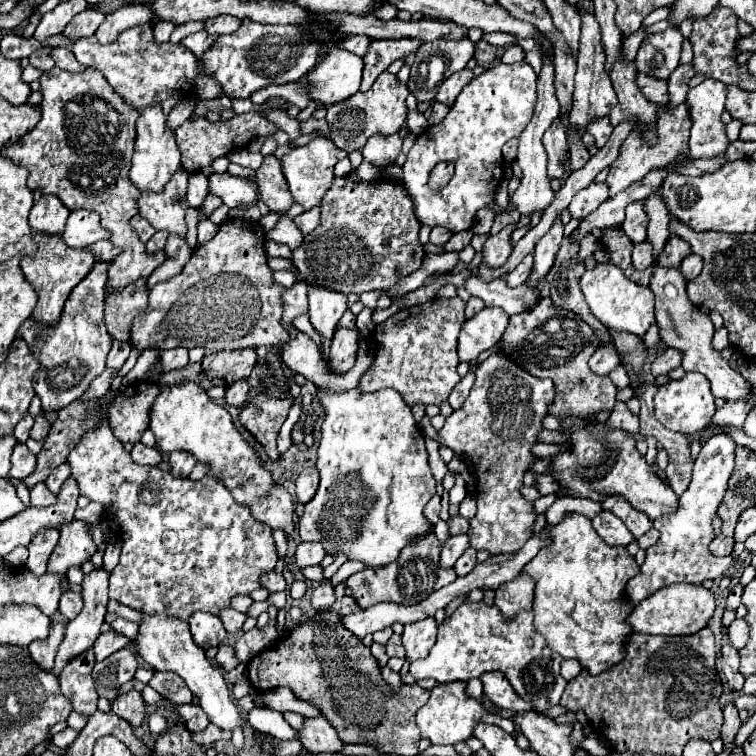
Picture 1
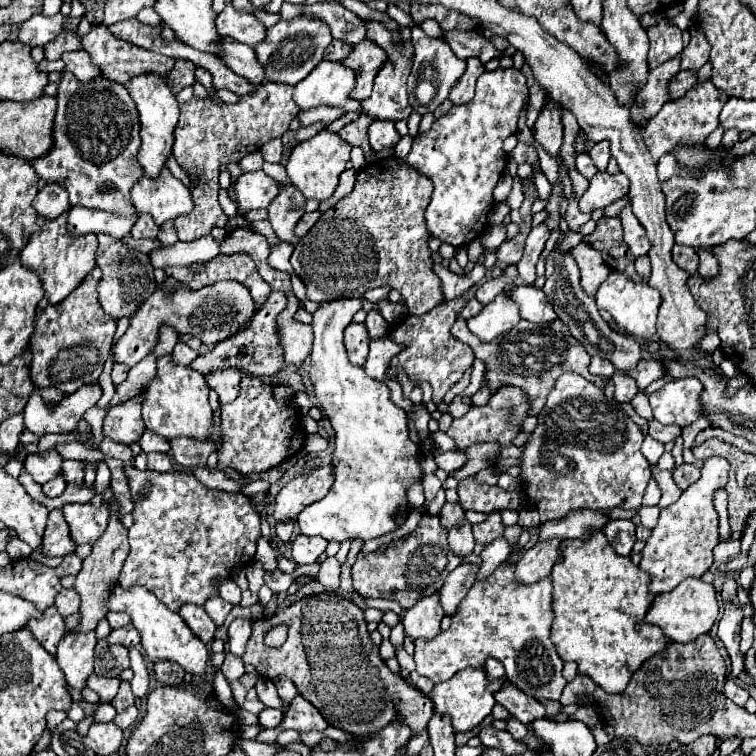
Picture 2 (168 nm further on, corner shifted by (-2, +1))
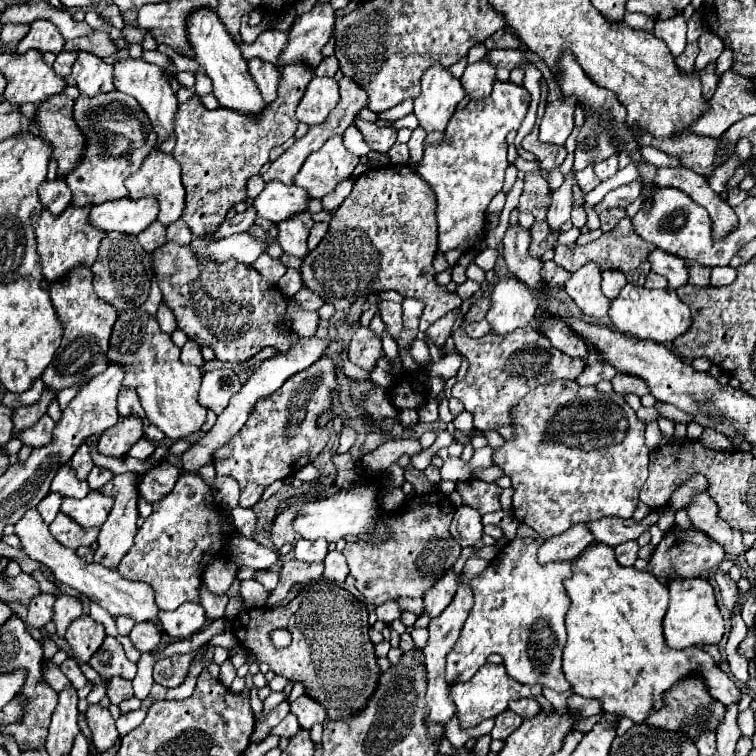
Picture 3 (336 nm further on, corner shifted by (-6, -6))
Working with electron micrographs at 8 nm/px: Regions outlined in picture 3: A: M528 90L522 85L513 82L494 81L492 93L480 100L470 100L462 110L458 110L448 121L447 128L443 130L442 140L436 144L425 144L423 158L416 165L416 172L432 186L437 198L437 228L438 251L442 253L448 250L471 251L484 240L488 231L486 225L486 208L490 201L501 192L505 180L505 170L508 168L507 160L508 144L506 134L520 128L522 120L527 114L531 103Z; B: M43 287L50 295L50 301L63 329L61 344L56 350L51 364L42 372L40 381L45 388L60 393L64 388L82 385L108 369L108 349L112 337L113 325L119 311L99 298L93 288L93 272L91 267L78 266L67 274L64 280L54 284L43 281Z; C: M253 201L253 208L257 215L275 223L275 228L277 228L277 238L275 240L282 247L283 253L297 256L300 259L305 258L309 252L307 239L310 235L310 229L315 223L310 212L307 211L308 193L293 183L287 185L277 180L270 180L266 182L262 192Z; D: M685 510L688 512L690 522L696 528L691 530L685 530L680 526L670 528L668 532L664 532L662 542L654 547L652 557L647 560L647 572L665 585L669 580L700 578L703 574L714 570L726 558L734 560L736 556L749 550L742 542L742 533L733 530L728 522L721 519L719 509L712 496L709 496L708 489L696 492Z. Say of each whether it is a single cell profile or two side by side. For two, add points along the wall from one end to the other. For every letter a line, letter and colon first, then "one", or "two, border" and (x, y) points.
A: one
B: one
C: two, border (306, 211), (300, 211), (289, 218), (275, 223)
D: two, border (696, 528), (698, 527), (705, 531), (714, 539), (723, 548), (726, 557)

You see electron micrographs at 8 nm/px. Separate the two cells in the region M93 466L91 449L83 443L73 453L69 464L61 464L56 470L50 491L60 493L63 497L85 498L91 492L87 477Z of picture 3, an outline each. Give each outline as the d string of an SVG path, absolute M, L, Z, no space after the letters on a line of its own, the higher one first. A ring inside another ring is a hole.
M86 443L80 445L76 453L73 453L69 465L76 472L76 478L80 481L87 481L88 474L95 464L91 457L91 449L88 449Z
M61 464L50 483L50 491L60 493L63 497L85 498L91 489L87 481L76 478L76 472L69 464Z

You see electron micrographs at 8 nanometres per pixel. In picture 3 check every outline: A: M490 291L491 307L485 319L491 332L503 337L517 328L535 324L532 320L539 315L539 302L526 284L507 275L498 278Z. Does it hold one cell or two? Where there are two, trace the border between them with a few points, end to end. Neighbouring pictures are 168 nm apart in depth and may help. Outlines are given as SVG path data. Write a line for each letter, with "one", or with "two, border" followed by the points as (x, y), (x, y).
A: one

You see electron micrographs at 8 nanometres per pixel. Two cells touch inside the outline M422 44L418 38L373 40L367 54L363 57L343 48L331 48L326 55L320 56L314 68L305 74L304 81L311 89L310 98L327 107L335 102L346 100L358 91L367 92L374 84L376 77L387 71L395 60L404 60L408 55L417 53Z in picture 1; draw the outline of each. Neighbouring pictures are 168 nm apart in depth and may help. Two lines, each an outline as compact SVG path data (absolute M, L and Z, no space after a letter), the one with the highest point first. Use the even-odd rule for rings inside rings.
M418 38L373 40L363 56L364 69L359 90L370 90L379 74L387 71L395 60L404 60L408 55L417 53L422 44Z
M331 48L305 74L304 81L311 89L311 100L327 107L357 94L363 69L363 57L343 48Z

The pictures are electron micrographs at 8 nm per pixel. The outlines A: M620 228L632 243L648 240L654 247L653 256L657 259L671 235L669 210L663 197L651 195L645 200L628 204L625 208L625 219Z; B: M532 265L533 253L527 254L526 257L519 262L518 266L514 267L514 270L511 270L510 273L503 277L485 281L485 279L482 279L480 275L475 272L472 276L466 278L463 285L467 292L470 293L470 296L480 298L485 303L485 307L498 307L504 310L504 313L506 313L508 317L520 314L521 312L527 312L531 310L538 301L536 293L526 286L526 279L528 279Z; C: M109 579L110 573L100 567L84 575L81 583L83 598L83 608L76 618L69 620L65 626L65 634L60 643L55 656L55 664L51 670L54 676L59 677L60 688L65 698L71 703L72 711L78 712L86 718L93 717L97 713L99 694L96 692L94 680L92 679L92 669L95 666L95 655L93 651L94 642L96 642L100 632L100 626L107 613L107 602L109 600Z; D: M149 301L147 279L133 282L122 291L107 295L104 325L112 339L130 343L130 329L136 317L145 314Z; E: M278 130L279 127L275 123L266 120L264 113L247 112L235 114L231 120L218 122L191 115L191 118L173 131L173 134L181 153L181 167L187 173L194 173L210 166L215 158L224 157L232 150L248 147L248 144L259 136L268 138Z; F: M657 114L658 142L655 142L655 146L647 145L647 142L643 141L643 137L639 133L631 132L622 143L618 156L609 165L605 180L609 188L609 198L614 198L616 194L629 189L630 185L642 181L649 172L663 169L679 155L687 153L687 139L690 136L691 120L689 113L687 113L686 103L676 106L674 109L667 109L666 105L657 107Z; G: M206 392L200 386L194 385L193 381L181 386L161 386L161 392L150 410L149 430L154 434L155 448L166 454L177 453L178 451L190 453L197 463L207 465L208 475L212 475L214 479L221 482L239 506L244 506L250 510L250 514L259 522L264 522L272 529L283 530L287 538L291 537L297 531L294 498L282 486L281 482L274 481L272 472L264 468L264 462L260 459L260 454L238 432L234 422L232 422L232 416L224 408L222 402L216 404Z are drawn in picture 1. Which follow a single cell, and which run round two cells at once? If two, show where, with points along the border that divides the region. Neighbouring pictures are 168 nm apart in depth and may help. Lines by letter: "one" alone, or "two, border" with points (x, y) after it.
A: two, border (645, 200), (644, 208), (648, 219), (646, 239)
B: two, border (504, 276), (505, 281), (510, 286), (525, 283)
C: two, border (92, 649), (90, 648), (75, 657), (62, 670), (60, 677)
D: one
E: one
F: one
G: one

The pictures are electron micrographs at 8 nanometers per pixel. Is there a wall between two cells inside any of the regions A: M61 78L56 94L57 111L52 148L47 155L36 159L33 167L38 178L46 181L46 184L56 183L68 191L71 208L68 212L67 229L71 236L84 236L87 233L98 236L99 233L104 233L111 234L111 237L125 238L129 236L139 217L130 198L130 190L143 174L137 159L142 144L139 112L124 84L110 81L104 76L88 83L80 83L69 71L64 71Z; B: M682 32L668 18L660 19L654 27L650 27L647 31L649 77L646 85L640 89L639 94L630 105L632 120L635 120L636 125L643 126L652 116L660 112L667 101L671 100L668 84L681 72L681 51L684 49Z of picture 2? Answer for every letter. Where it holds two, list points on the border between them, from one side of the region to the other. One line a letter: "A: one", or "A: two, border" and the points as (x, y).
A: two, border (71, 206), (82, 205), (126, 215), (136, 212)
B: two, border (680, 54), (678, 53), (654, 68), (649, 69)

